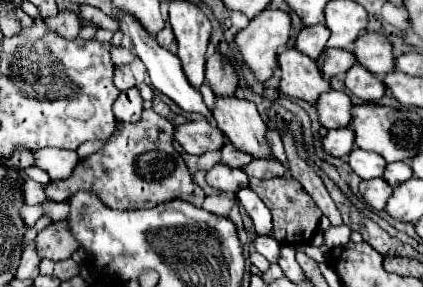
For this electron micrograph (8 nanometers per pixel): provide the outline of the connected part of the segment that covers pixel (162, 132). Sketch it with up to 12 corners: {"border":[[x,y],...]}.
{"border":[[170,120],[140,122],[46,186],[92,190],[114,210],[206,194],[174,150]]}

